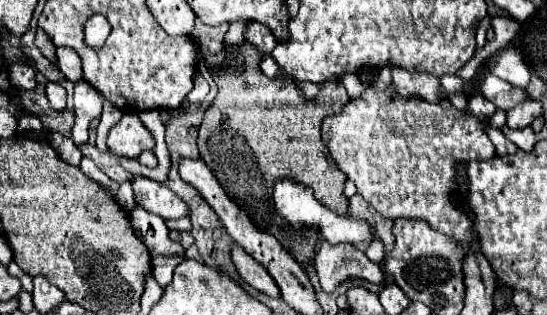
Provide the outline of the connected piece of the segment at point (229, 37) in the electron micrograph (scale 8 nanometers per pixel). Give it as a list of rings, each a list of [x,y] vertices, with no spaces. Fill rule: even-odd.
[[[236,21],[236,23],[230,23],[224,39],[222,39],[222,45],[224,47],[232,47],[232,45],[240,45],[242,43],[242,33],[246,29],[246,21]]]

